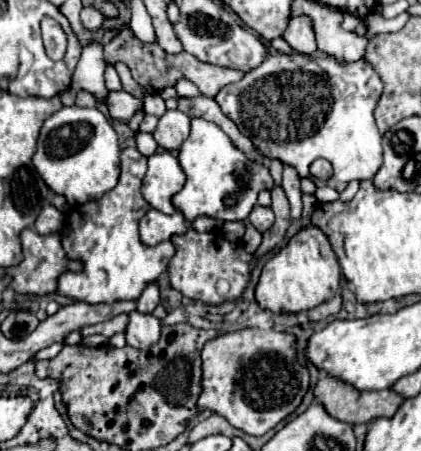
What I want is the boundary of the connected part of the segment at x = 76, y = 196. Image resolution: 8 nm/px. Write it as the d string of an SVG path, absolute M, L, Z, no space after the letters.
M63 107L53 113L41 127L33 165L47 187L63 195L69 205L83 205L101 199L119 181L119 139L109 119L99 109Z

